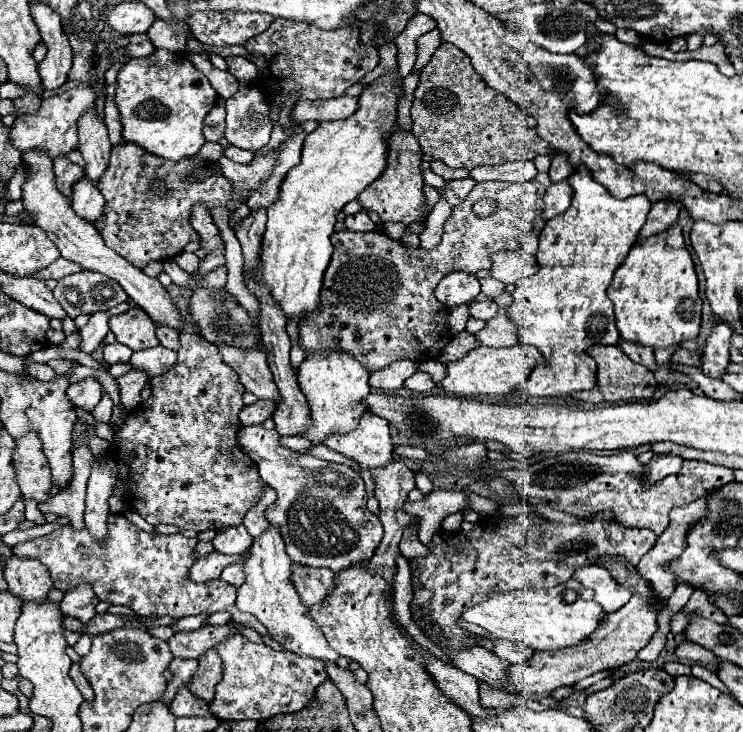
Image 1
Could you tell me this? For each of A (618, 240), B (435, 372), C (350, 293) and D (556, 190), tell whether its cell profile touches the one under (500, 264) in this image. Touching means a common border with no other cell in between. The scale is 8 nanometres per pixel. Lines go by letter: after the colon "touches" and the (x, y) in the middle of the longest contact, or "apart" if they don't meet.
A: touches (526, 257)
B: apart
C: touches (491, 257)
D: apart

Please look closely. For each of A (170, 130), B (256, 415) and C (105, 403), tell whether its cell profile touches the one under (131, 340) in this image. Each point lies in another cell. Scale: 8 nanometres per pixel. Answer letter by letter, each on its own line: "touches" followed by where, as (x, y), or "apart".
A: apart
B: apart
C: apart

